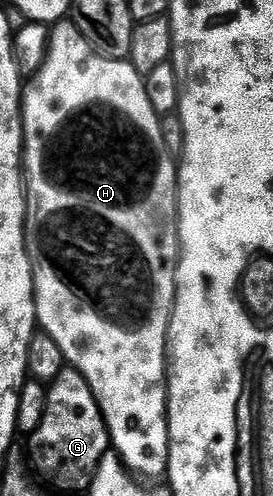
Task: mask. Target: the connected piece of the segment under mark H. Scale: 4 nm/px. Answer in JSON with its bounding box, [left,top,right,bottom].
[23,19,179,478]

